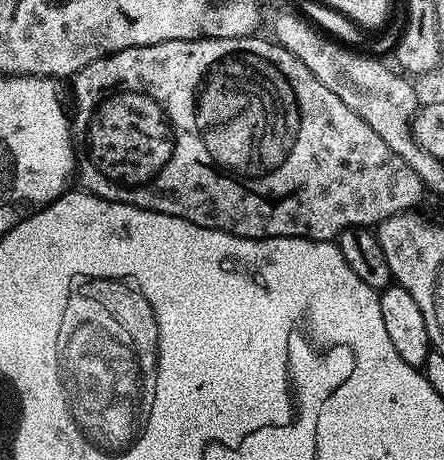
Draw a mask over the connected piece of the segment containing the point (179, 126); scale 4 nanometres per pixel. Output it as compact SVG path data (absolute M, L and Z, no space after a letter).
M260 34L242 38L222 38L221 40L171 40L150 46L127 48L106 56L102 60L90 62L77 72L72 84L72 108L70 104L70 123L72 125L72 146L78 165L79 187L89 192L97 200L118 202L121 206L129 204L162 214L177 216L194 222L203 228L216 228L247 240L269 240L275 236L297 236L303 240L335 241L345 228L378 226L386 218L397 216L400 212L411 212L417 207L426 189L422 178L338 98L338 94L326 90L306 66L290 50L271 39L263 40Z

